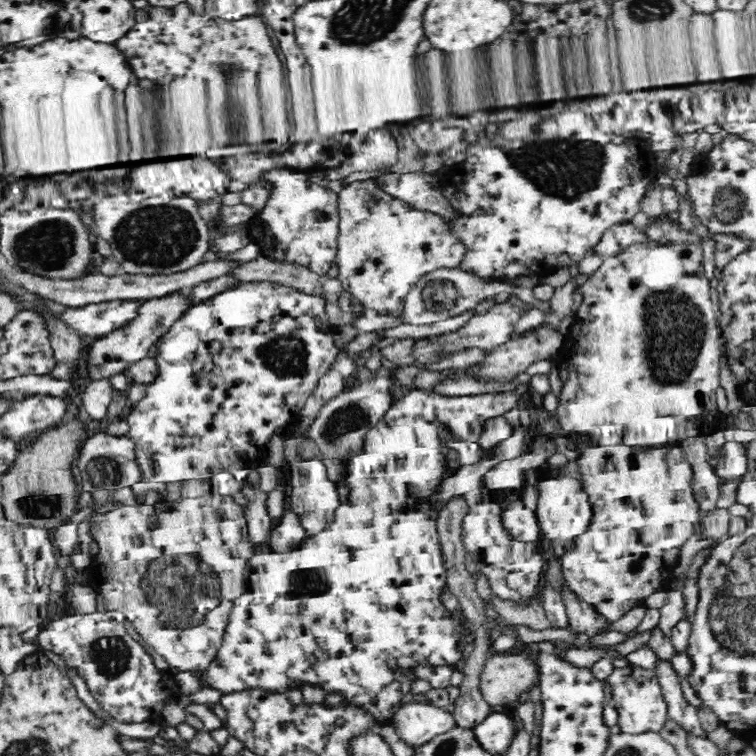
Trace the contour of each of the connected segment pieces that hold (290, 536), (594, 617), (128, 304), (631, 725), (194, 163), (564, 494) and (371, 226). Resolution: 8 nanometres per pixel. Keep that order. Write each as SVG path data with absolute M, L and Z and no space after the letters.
M286 510L280 516L278 525L269 531L270 546L274 552L286 552L288 549L296 549L307 535L298 514Z
M564 590L563 602L567 607L569 629L572 632L586 639L610 632L610 621L597 614L590 604L579 602L572 592Z
M136 298L89 304L82 308L69 307L61 315L80 335L93 342L104 334L127 327L139 315L139 308L146 301L144 298Z
M631 663L625 668L615 668L603 681L606 702L618 713L620 731L629 734L659 732L668 718L667 704L658 686L653 670L640 668Z
M206 157L184 158L184 160L172 160L172 162L160 162L160 164L144 164L136 166L130 170L130 182L132 190L140 193L162 196L162 194L172 194L172 196L192 196L196 200L209 200L217 194L222 194L229 185L229 176L214 164L212 159Z
M567 475L540 479L536 484L539 501L536 512L543 539L554 541L562 550L569 550L578 536L584 534L593 523L594 511L589 496L583 491L580 481Z
M376 180L352 182L337 194L338 202L338 242L336 264L341 285L365 304L368 309L380 312L402 312L406 295L410 289L428 272L437 268L456 268L463 256L463 248L456 243L454 236L446 230L439 214L414 210L383 192Z

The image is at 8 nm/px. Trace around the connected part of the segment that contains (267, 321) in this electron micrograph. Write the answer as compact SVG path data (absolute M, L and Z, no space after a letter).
M238 282L234 287L218 293L202 304L188 306L187 310L180 314L180 318L168 328L168 332L156 340L158 355L155 357L155 361L158 374L150 384L146 385L144 398L130 410L126 420L129 424L127 436L135 442L137 457L143 470L143 480L162 482L162 484L184 483L206 480L219 472L229 473L232 468L244 468L246 473L252 471L252 466L246 464L248 460L244 458L246 450L250 446L264 446L276 434L276 430L288 426L290 416L298 418L302 414L308 398L316 390L320 378L330 372L330 366L336 360L339 348L334 343L333 328L329 324L328 315L324 312L325 303L326 300L322 297L308 296L297 288L284 286L277 282Z

